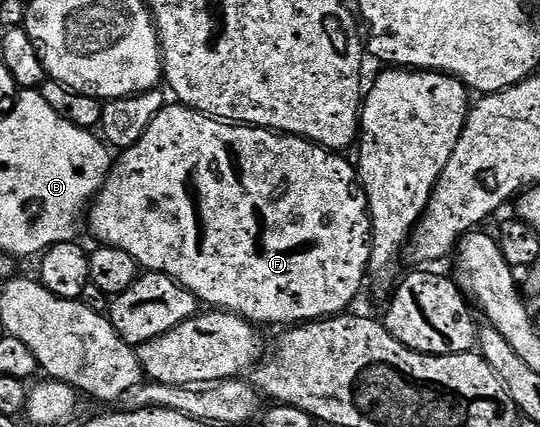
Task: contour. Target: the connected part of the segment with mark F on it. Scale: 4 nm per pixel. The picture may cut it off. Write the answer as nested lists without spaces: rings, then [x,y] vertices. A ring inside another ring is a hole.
[[[166,105],[163,110],[147,125],[147,133],[135,141],[135,145],[124,148],[116,156],[115,162],[109,169],[109,175],[105,178],[105,184],[101,187],[97,198],[93,200],[88,212],[87,223],[89,219],[89,231],[97,238],[98,244],[123,249],[123,253],[131,253],[135,257],[138,268],[144,269],[149,273],[160,273],[171,277],[180,287],[187,288],[192,295],[202,304],[219,311],[229,311],[233,315],[239,315],[251,324],[262,325],[261,323],[285,323],[281,325],[304,325],[310,321],[318,319],[328,319],[332,316],[339,315],[350,310],[353,298],[361,291],[365,279],[367,283],[367,272],[369,270],[369,249],[371,246],[371,228],[369,226],[369,202],[365,196],[365,190],[361,187],[357,168],[352,162],[345,160],[346,156],[341,153],[328,151],[326,147],[319,147],[315,143],[310,143],[308,139],[300,139],[297,135],[283,135],[275,131],[267,131],[264,127],[251,127],[248,125],[234,125],[226,123],[220,119],[214,119],[212,115],[204,115],[201,111],[193,111],[190,107],[180,105]]]

